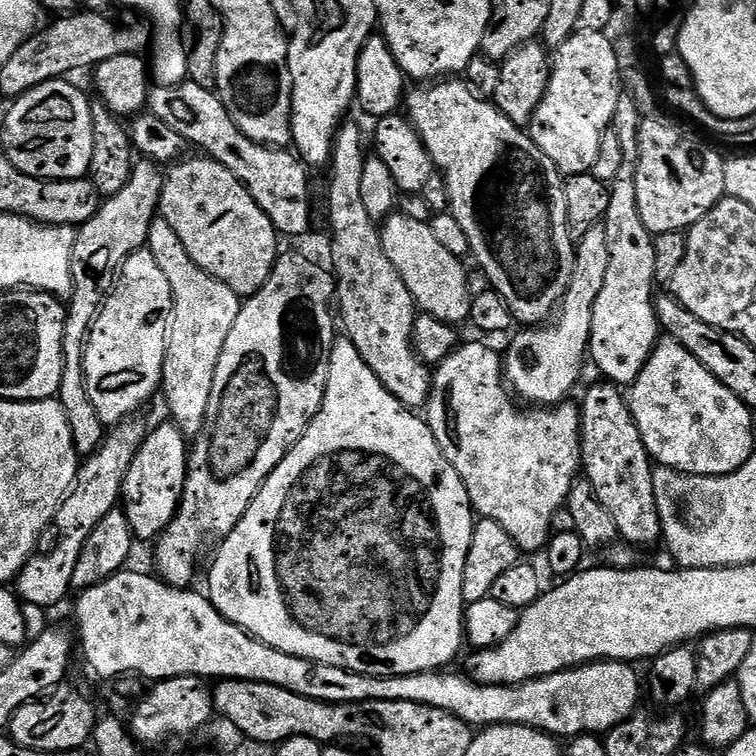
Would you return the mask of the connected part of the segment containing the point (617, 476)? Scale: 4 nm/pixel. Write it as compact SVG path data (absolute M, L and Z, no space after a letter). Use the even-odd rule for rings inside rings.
M600 382L584 396L580 409L580 463L583 475L594 486L598 502L610 510L618 525L620 540L637 550L663 541L662 518L654 498L654 461L642 442L642 434L628 409L625 393L608 382Z

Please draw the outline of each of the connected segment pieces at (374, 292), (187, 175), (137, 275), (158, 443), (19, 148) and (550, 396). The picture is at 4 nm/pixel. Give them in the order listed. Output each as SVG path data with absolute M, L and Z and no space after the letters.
M341 123L336 130L336 141L332 144L332 181L328 184L328 220L332 223L332 264L331 271L335 276L334 296L340 300L340 316L342 328L346 331L346 339L354 342L358 354L362 354L362 362L374 370L378 382L390 390L398 402L407 408L420 410L432 396L433 373L429 365L423 364L412 345L412 331L418 315L416 300L410 294L406 282L402 282L402 274L394 270L394 262L386 258L386 250L382 246L381 229L377 221L370 218L366 205L362 203L362 174L364 173L364 132L356 124Z
M211 158L188 159L181 159L167 169L158 209L159 215L171 226L174 234L182 238L182 246L186 246L186 254L190 254L190 258L194 258L194 262L202 270L206 270L206 274L230 286L230 290L234 290L234 294L238 297L252 296L258 290L262 290L262 286L270 278L273 266L276 265L278 259L276 228L270 222L270 218L266 218L258 202L254 202L246 185L234 174L230 174L226 166L220 165L218 161Z
M147 247L139 248L120 267L118 279L88 333L88 345L84 347L84 373L90 402L98 410L105 426L123 424L135 417L136 412L152 395L159 393L164 379L164 355L168 345L168 326L172 318L172 291L166 274L162 274L154 254Z
M171 422L149 431L124 479L122 511L130 522L130 530L137 541L155 541L168 529L180 509L184 484L188 481L190 440L183 430Z
M71 79L47 80L37 88L31 88L23 96L15 97L12 109L4 120L3 148L8 151L10 162L22 174L39 180L82 180L89 175L94 154L94 126L92 125L93 101L84 97L80 88L71 84Z
M601 226L590 230L590 234L576 244L576 265L566 294L555 313L556 324L548 322L543 326L528 326L520 330L524 332L517 331L511 337L513 340L508 344L508 353L503 353L502 363L507 383L521 401L533 400L531 403L536 406L555 406L571 397L568 395L580 380L584 360L586 364L590 330L594 322L594 302L598 302L608 267L610 246L606 242L606 230Z

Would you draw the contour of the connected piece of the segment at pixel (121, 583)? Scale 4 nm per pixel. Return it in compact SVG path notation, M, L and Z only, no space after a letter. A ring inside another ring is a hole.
M125 570L123 572L116 572L106 582L102 582L93 588L85 588L79 593L80 601L76 604L76 620L80 623L80 640L78 636L78 644L84 647L84 656L88 659L88 664L100 676L112 676L111 678L119 677L139 677L144 682L159 682L162 680L169 680L170 678L178 678L179 676L199 676L201 678L209 678L208 676L216 676L217 681L225 680L253 680L259 684L273 684L274 686L282 686L286 690L290 690L294 694L302 694L311 700L318 702L326 702L327 704L360 704L363 700L409 700L410 702L418 702L426 706L434 706L438 710L446 710L450 714L454 714L458 718L462 718L468 723L469 726L475 726L477 729L483 730L492 728L495 724L521 724L522 726L530 726L536 728L540 732L547 732L550 736L557 738L571 738L574 736L587 736L589 734L607 734L614 726L618 726L622 722L626 722L632 717L632 713L637 711L640 700L640 692L642 696L642 676L635 672L633 665L628 662L621 662L619 660L606 660L594 664L582 664L578 668L570 668L566 672L555 672L549 676L543 676L537 680L527 680L521 684L478 684L475 680L467 678L465 675L461 676L444 676L443 671L437 670L434 672L419 672L413 676L363 676L357 672L350 670L342 670L334 666L326 666L319 664L313 660L306 658L298 658L294 654L286 654L277 648L271 648L268 644L263 644L262 641L251 636L245 628L240 628L234 622L227 620L218 609L208 599L203 591L196 592L197 590L189 590L187 588L172 588L169 584L164 583L159 575L151 574L147 576L144 572L131 572Z

